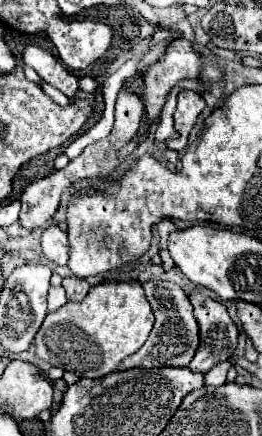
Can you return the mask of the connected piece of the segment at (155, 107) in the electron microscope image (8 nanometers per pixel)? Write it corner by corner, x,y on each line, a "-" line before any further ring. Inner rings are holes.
186,39
172,41
164,59
146,71
142,99
146,105
148,121
154,123
160,117
166,95
178,81
200,75
202,75
202,63
192,43
188,43

